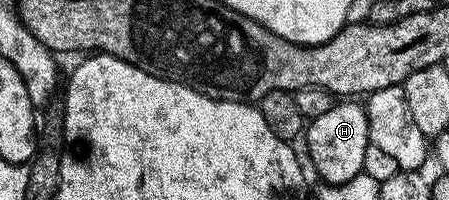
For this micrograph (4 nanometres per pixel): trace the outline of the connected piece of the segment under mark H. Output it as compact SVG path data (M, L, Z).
M355 100L338 101L323 116L313 118L306 127L307 152L319 177L326 184L349 182L362 173L365 148L371 144L368 136L367 109Z

